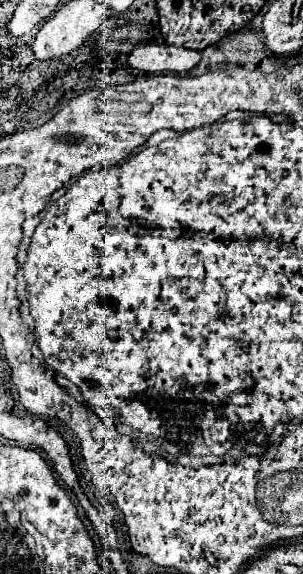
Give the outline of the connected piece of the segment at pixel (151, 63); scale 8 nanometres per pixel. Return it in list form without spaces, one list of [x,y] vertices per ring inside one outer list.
[[[141,45],[129,55],[129,65],[145,73],[185,73],[201,59],[199,51],[171,45]]]

